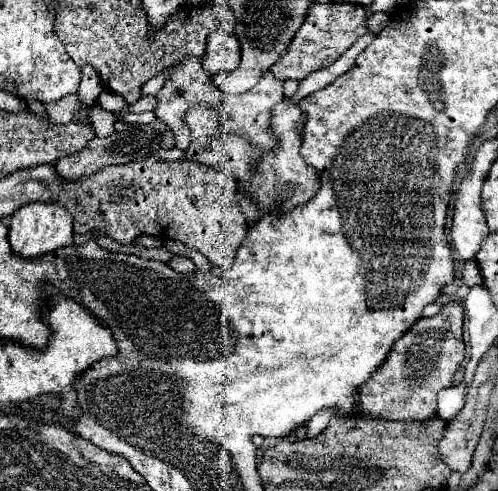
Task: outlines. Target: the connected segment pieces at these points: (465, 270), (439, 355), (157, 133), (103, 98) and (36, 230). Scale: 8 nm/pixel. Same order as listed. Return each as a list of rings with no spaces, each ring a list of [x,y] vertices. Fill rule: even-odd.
[[[472,259],[472,261],[466,261],[466,265],[462,267],[462,281],[468,285],[468,287],[474,287],[474,285],[482,285],[482,273],[480,273],[480,267],[478,263]]]
[[[450,301],[434,317],[422,317],[410,327],[402,339],[392,345],[392,351],[382,367],[378,367],[358,391],[358,415],[374,421],[424,423],[436,417],[436,395],[442,387],[454,385],[454,375],[464,361],[462,341],[464,307]]]
[[[156,119],[156,121],[150,123],[150,125],[138,125],[138,127],[128,125],[124,131],[114,131],[114,133],[112,133],[110,137],[106,137],[106,139],[94,137],[92,141],[86,143],[86,147],[84,147],[82,151],[58,159],[54,167],[56,167],[56,173],[58,173],[64,181],[72,183],[72,181],[80,181],[80,179],[84,179],[84,177],[90,177],[90,175],[94,175],[96,171],[100,171],[100,169],[104,169],[104,167],[108,167],[108,165],[122,165],[122,163],[136,161],[136,159],[140,159],[140,157],[144,157],[144,155],[148,155],[148,153],[154,153],[154,151],[160,149],[160,147],[172,149],[174,143],[172,143],[172,133],[164,127],[162,121]]]
[[[110,91],[100,93],[98,103],[100,103],[102,109],[112,111],[112,113],[120,113],[120,111],[124,111],[124,109],[130,107],[130,103],[128,103],[124,97],[120,97],[120,95],[116,95],[116,93],[110,93]]]
[[[28,203],[10,219],[10,245],[12,253],[22,259],[36,259],[54,249],[72,245],[72,217],[56,203]]]

